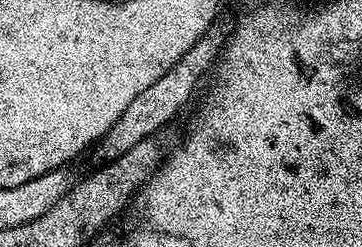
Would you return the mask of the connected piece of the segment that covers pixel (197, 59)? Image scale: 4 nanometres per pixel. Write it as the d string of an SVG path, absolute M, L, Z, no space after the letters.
M206 32L182 56L179 64L175 64L163 76L159 76L159 80L155 80L155 84L151 84L151 88L139 92L139 96L135 96L135 100L131 100L131 104L123 111L123 116L119 116L119 120L115 120L115 124L111 124L109 131L101 138L99 149L101 149L100 161L102 163L115 161L119 156L123 156L123 152L131 152L131 148L135 148L135 144L139 144L139 140L157 133L158 130L166 129L170 125L169 121L188 104L189 97L196 92L197 85L201 82L201 77L212 66L214 69L224 47L226 35L213 33Z

